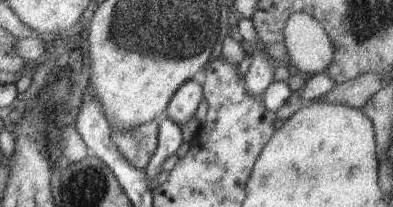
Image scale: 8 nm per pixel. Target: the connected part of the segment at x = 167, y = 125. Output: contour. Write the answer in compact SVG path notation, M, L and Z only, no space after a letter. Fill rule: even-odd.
M166 115L158 122L160 125L159 145L148 166L144 169L147 181L149 181L149 189L152 190L157 186L155 179L157 179L157 173L161 171L161 165L179 149L179 145L183 141L181 128L177 123L173 123Z

